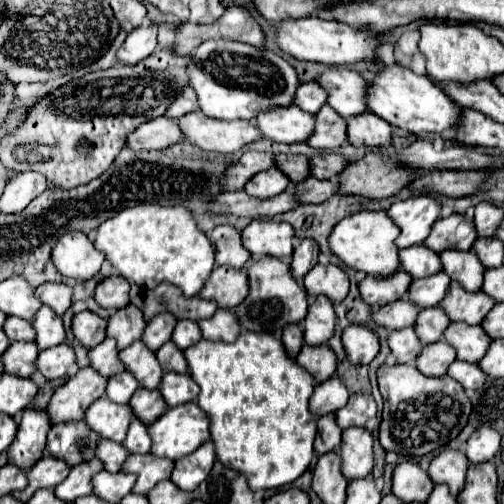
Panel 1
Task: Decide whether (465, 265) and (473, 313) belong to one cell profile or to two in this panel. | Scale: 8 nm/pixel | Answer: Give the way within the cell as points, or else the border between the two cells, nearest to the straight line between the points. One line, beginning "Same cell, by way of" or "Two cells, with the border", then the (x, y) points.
Two cells, with the border (452, 280), (461, 283), (461, 285), (465, 289), (467, 289), (467, 291), (477, 292), (481, 290)

